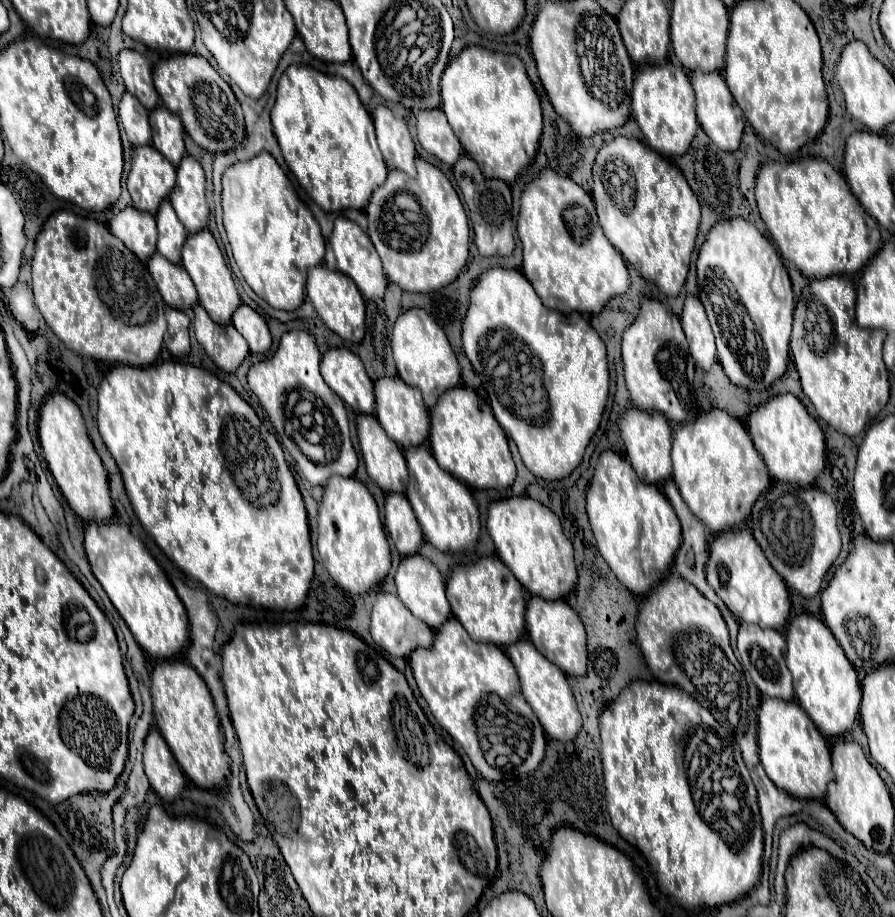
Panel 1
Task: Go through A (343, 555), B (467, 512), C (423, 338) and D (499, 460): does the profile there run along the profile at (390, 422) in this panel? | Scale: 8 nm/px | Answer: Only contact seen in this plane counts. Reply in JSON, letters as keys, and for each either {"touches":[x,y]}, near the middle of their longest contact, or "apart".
{"A":"apart","B":{"touches":[415,445]},"C":{"touches":[416,389]},"D":{"touches":[429,426]}}

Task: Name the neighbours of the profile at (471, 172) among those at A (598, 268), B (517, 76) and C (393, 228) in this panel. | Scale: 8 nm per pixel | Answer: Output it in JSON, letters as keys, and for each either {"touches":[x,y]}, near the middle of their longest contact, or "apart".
{"A":{"touches":[514,230]},"B":{"touches":[482,172]},"C":{"touches":[467,214]}}

